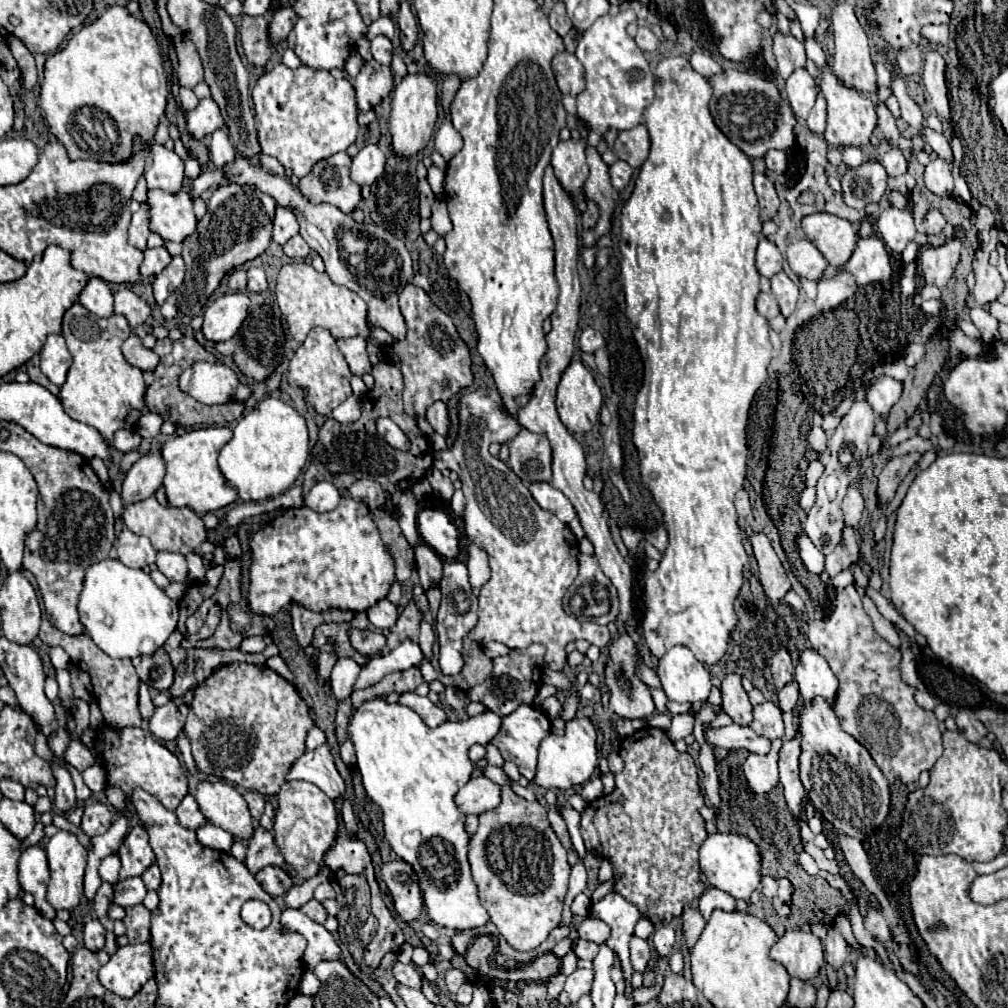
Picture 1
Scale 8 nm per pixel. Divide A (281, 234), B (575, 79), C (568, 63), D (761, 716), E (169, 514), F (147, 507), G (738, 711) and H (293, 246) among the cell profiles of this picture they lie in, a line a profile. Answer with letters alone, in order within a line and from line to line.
A
B C
D
E F
G
H

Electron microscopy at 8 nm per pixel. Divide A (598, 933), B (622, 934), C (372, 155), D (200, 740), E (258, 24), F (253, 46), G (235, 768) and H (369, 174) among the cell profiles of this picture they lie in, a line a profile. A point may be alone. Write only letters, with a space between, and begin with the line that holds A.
A
B
C H
D G
E F

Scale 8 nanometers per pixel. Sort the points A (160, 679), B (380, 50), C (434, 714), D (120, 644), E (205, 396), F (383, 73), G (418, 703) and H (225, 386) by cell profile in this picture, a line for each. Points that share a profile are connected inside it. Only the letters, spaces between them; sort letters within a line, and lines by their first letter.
A
B
C G
D
E H
F

